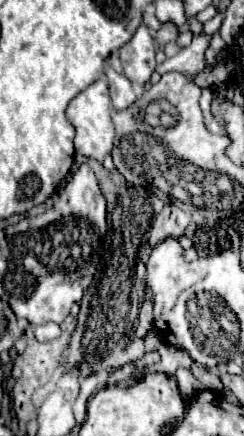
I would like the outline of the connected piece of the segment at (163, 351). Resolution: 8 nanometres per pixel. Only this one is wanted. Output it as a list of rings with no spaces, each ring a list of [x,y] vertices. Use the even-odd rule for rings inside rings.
[[[160,345],[158,353],[160,353],[162,359],[160,359],[160,363],[154,365],[154,367],[160,369],[162,373],[166,373],[166,375],[174,375],[174,371],[176,371],[178,367],[192,369],[192,359],[190,359],[190,355],[188,355],[186,351],[182,351],[182,349],[176,349],[176,347],[170,347],[170,345]]]

